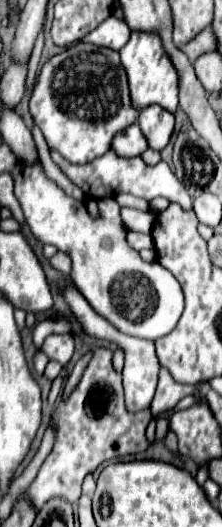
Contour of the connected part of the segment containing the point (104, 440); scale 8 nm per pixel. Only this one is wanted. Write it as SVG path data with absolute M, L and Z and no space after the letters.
M96 349L88 367L84 369L80 383L66 401L56 405L52 413L52 423L56 427L54 447L42 463L36 479L28 487L30 501L36 505L36 509L42 509L42 505L52 497L64 497L72 503L78 503L84 477L100 463L146 451L148 441L144 431L150 419L150 409L138 413L126 411L122 397L122 375L112 369L112 351Z

